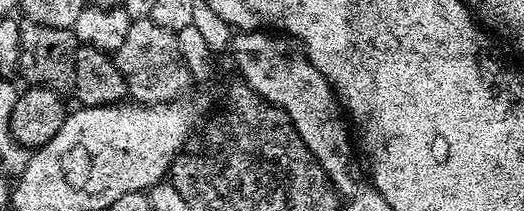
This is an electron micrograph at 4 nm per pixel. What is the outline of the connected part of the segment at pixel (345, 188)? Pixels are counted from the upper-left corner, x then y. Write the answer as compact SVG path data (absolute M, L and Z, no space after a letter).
M265 29L235 33L228 50L234 53L234 62L242 73L239 74L241 81L251 86L265 102L278 106L290 117L290 123L298 129L299 136L322 165L339 195L353 195L356 185L354 170L350 167L352 138L346 135L348 122L330 81L308 61L305 50L289 37Z

